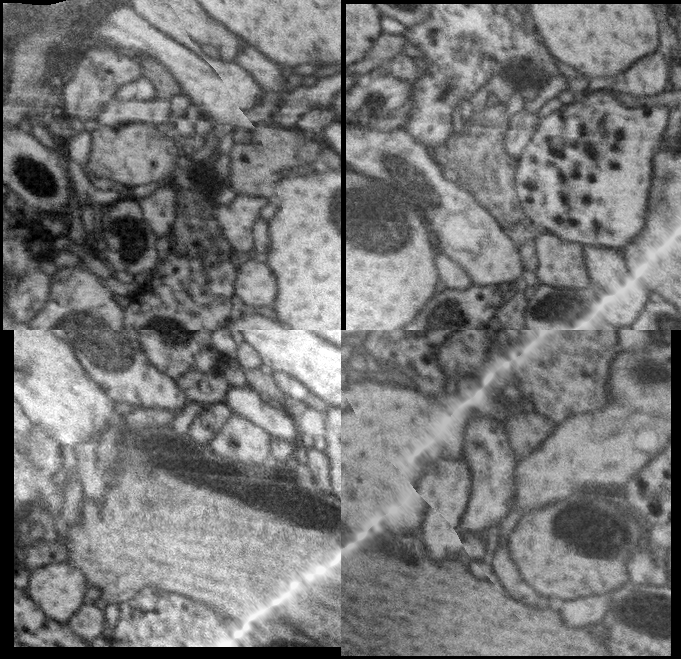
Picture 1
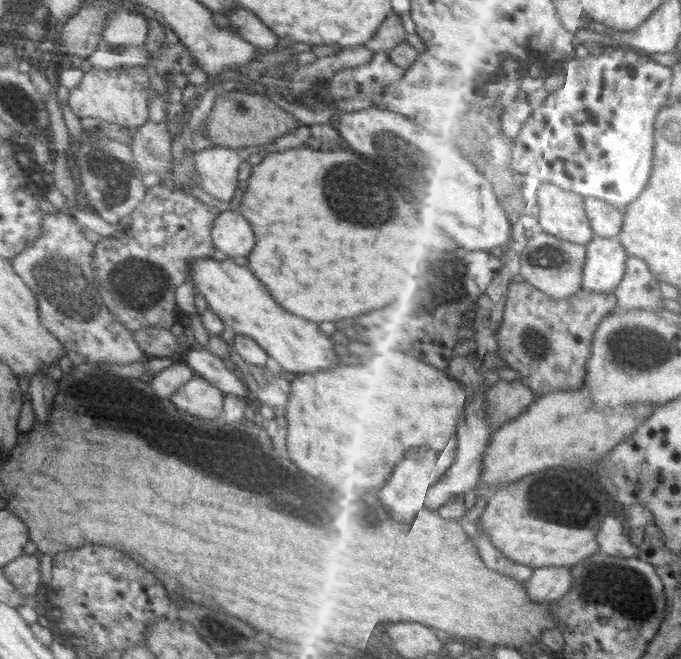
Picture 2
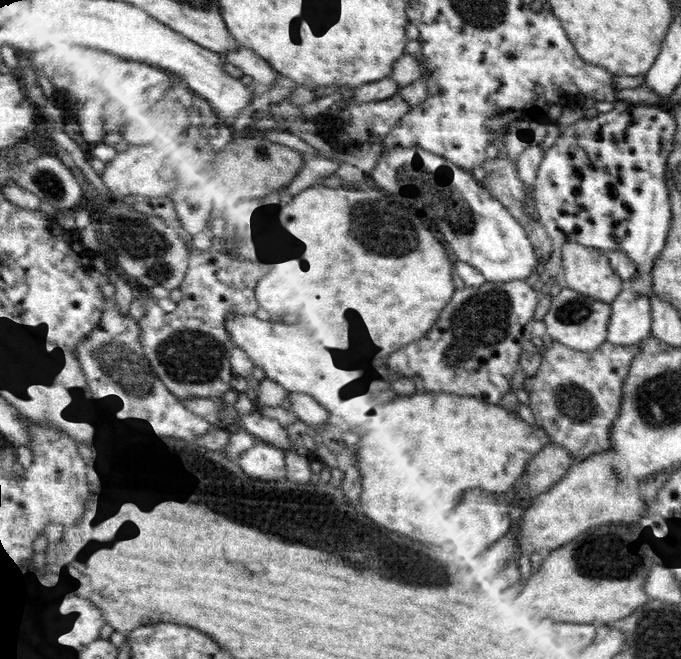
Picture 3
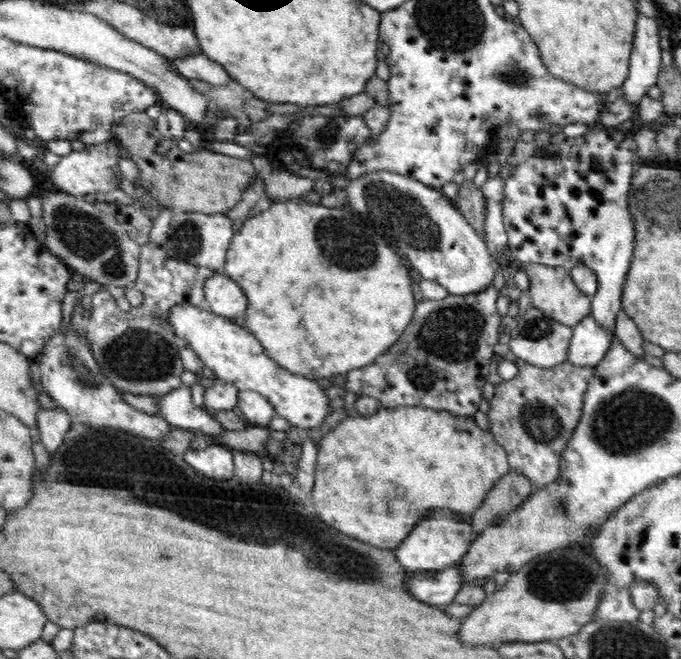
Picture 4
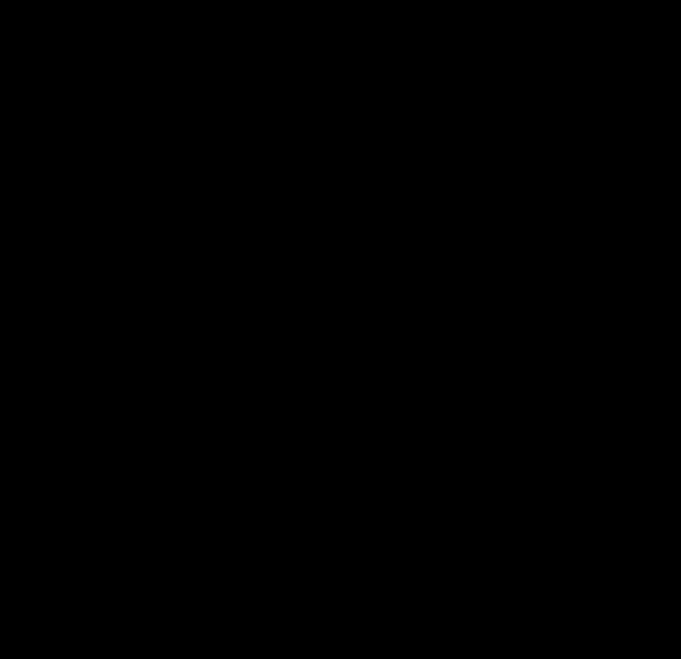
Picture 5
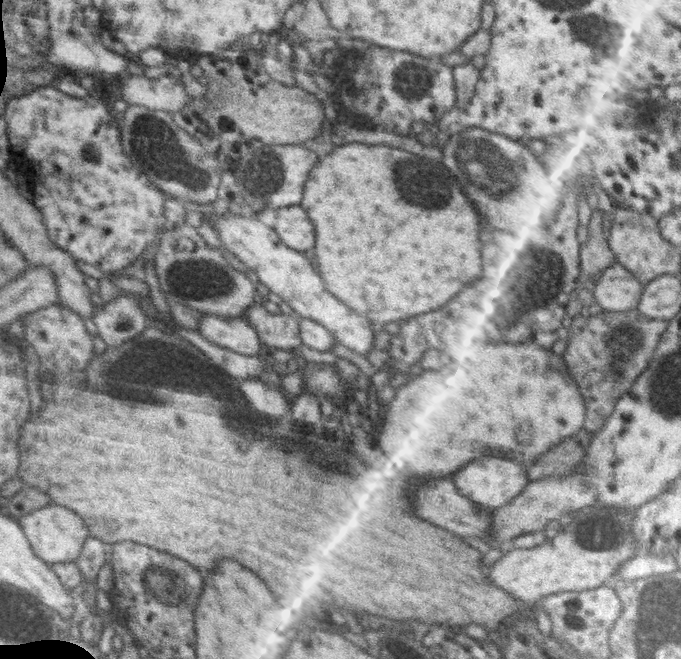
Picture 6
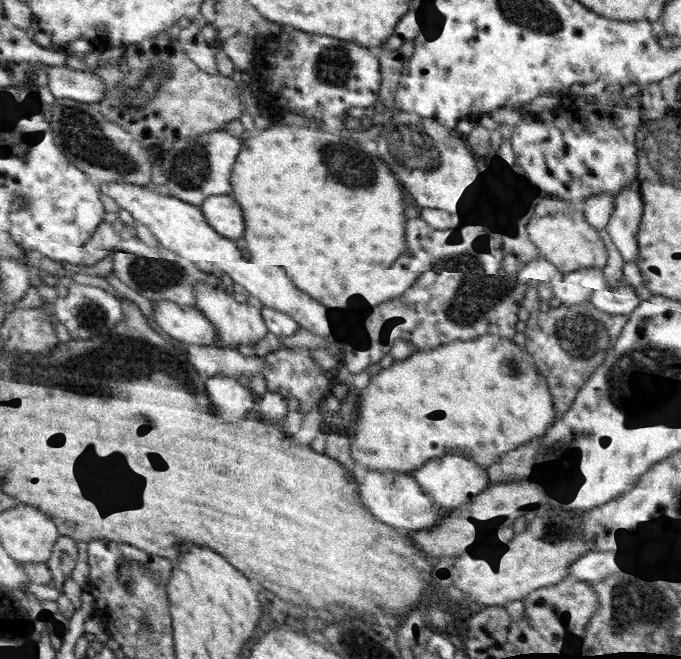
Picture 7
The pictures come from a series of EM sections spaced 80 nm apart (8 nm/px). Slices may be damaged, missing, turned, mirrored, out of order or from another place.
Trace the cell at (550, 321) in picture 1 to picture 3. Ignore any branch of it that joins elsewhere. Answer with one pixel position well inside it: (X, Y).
(574, 318)

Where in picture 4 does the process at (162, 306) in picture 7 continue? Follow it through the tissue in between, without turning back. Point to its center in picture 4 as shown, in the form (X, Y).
(176, 409)

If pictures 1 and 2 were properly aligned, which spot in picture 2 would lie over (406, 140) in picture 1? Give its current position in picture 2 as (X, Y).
(407, 120)

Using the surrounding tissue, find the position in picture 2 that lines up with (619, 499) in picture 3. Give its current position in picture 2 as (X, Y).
(571, 445)

